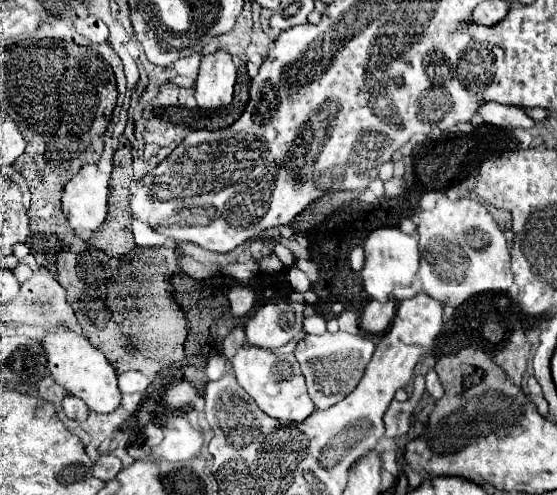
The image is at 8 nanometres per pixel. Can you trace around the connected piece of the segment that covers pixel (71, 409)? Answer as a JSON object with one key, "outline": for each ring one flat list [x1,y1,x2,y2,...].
{"outline":[[65,395,63,397,63,411,69,419,77,421,77,423,83,423,89,415,89,407,85,405,85,401,81,401,79,397,75,395]]}

